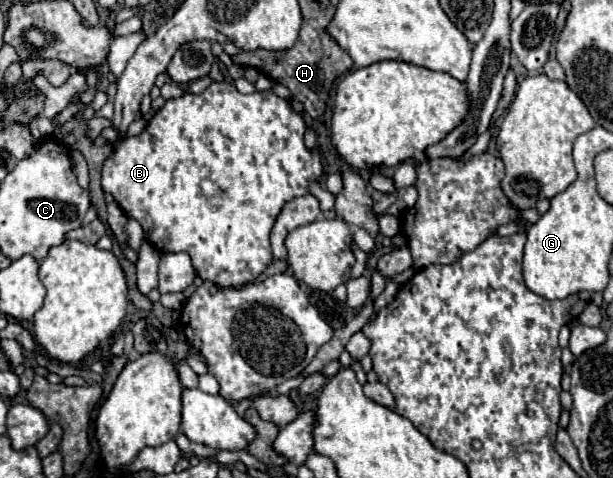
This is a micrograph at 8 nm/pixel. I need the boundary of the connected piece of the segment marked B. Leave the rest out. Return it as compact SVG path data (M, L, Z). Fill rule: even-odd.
M212 83L206 87L202 93L184 93L178 99L168 99L164 107L148 121L146 129L136 135L136 137L126 137L122 139L116 147L114 153L104 161L102 167L102 189L112 193L114 201L120 205L120 209L126 213L126 217L136 219L146 235L146 241L160 253L178 253L184 251L192 259L192 267L196 269L196 275L202 281L212 281L224 287L238 287L244 285L252 279L256 279L270 263L272 263L272 249L270 249L270 231L272 225L282 211L284 203L302 197L308 193L308 183L318 181L322 177L322 163L318 151L308 151L304 147L304 133L306 125L304 119L288 105L286 99L274 95L272 91L262 91L262 93L252 93L244 95L240 93L232 83Z

